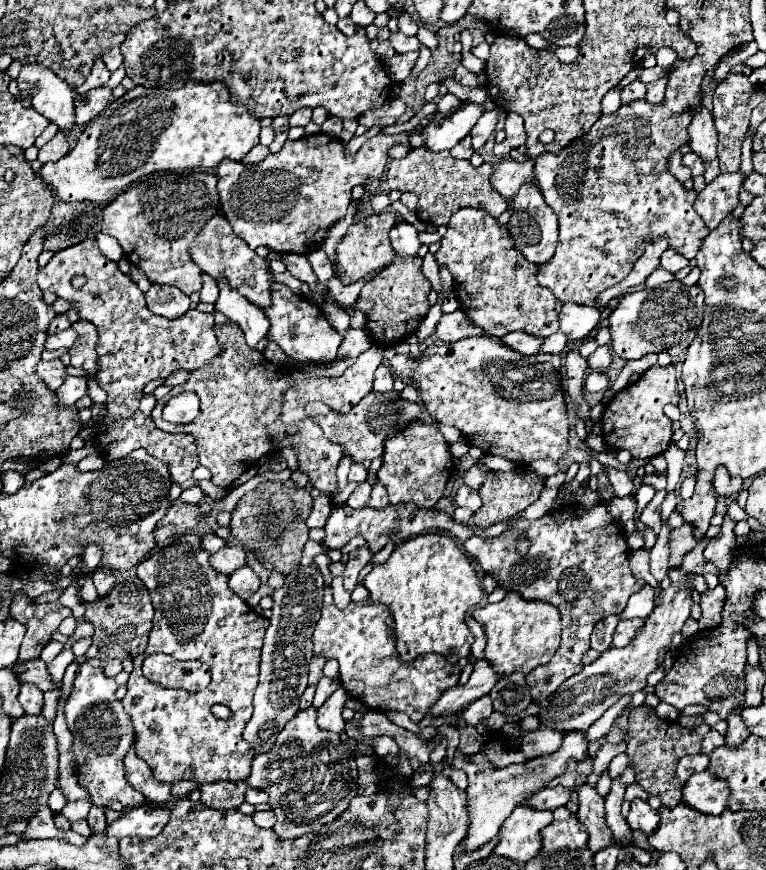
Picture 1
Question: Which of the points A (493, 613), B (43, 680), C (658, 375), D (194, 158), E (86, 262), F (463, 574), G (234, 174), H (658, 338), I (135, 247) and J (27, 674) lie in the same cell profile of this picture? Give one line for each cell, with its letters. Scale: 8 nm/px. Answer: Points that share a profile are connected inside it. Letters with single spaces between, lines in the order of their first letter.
A
B J
C
D
E
F
G
H
I

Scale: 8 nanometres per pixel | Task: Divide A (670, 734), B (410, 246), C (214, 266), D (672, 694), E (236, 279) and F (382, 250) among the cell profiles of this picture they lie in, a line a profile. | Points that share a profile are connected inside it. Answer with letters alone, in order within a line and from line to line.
A
B
C E
D
F

